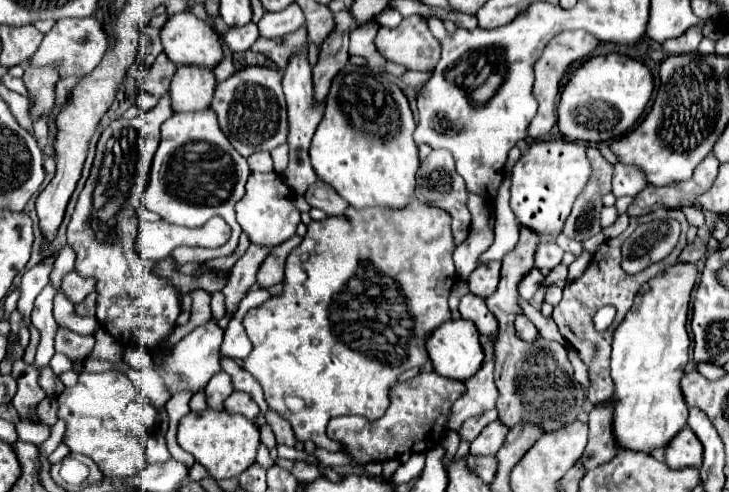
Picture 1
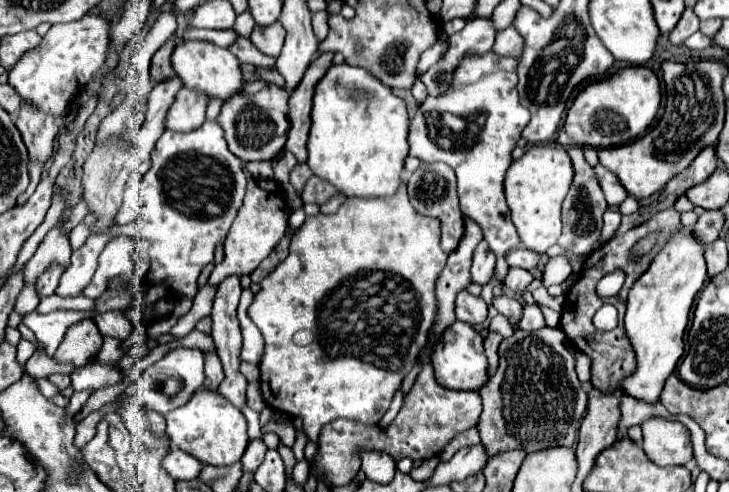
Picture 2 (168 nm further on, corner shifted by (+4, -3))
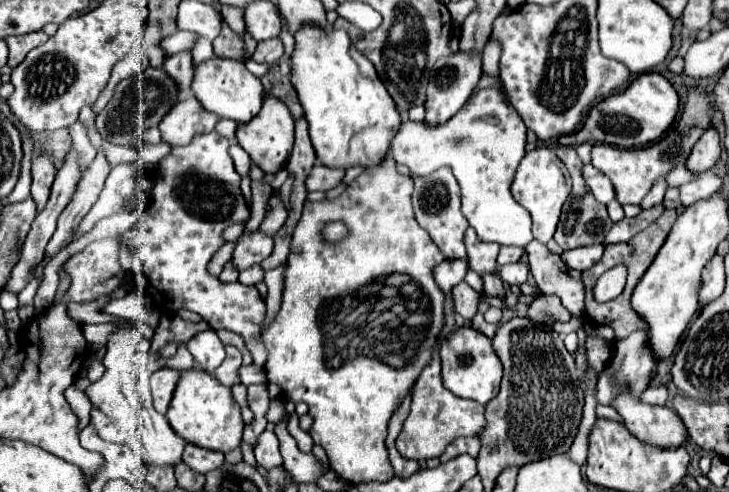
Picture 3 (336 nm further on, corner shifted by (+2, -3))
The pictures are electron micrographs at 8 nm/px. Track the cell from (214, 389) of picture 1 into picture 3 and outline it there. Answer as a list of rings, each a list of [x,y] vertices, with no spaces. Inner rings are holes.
[[[213,329],[197,333],[189,343],[187,343],[189,353],[195,359],[195,367],[207,373],[213,373],[225,359],[225,349],[221,339]]]

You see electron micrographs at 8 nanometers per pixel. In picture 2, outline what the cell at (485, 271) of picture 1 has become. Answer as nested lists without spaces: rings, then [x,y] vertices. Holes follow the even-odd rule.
[[[481,241],[473,253],[473,267],[471,267],[473,283],[479,285],[489,283],[493,271],[495,271],[495,253],[489,249],[489,245],[485,245],[485,241]]]

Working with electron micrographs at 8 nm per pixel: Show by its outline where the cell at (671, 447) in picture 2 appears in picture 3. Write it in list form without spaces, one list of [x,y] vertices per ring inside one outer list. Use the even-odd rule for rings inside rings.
[[[629,395],[617,397],[613,407],[625,419],[625,427],[651,447],[669,449],[685,445],[689,441],[687,427],[683,425],[681,417],[669,407],[645,405],[639,403],[637,397]]]

